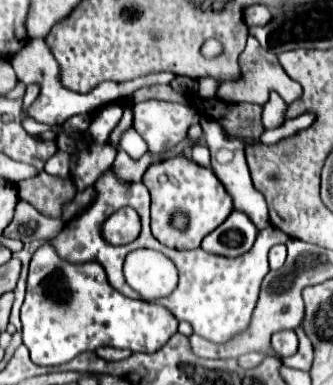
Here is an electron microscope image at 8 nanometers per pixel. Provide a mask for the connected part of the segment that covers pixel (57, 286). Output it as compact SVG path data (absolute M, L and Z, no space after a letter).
M32 257L26 299L20 309L22 337L30 351L30 359L42 367L58 367L72 361L80 353L96 351L98 347L116 347L142 353L158 351L170 335L176 333L176 317L162 305L152 305L146 301L134 301L110 287L106 273L100 263L68 263L60 257Z

